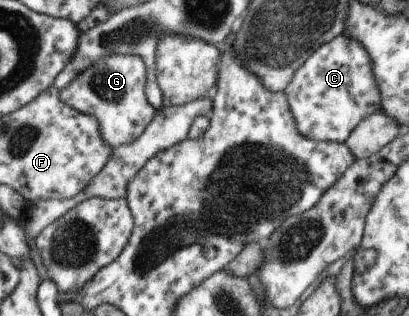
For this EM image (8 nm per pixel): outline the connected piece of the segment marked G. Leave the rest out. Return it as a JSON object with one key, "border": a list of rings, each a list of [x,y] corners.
{"border":[[[110,54],[96,60],[60,90],[61,99],[76,111],[98,119],[105,142],[112,147],[132,143],[157,112],[145,94],[147,69],[138,54]]]}

